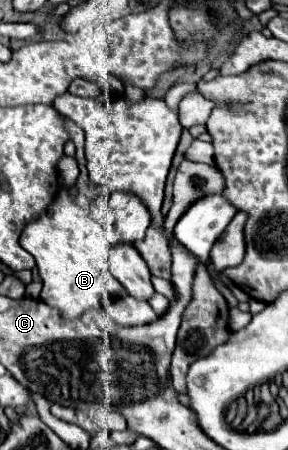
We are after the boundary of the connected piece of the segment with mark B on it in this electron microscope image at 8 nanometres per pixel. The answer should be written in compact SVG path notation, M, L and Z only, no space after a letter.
M65 188L53 200L51 210L41 214L37 220L31 220L29 224L25 224L25 228L21 232L21 246L37 260L37 268L43 278L41 300L53 308L59 308L65 318L79 318L85 310L101 310L103 294L121 296L123 286L111 276L111 272L107 268L107 252L115 242L119 242L117 234L107 232L99 222L95 222L87 210L83 210L79 204L75 204L75 198Z

